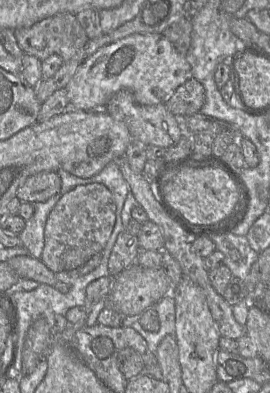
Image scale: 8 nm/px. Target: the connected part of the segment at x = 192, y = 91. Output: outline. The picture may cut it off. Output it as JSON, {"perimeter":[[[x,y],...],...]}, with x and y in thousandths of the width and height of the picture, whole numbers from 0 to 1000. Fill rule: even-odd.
{"perimeter":[[[719,196],[667,216],[607,262],[656,300],[741,285],[759,260],[759,224]]]}

